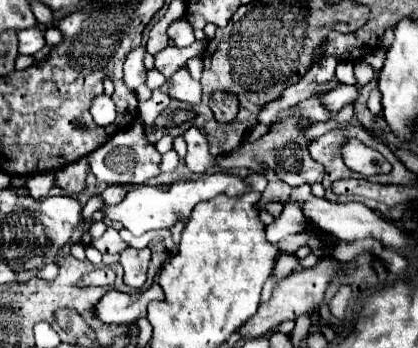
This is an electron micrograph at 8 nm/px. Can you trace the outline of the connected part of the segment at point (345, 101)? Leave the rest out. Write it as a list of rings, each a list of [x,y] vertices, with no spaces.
[[[339,83],[333,91],[329,91],[329,95],[323,97],[323,105],[325,105],[329,111],[337,113],[341,107],[345,107],[345,105],[349,105],[349,103],[355,103],[357,95],[359,95],[359,87],[357,87],[357,85]]]

